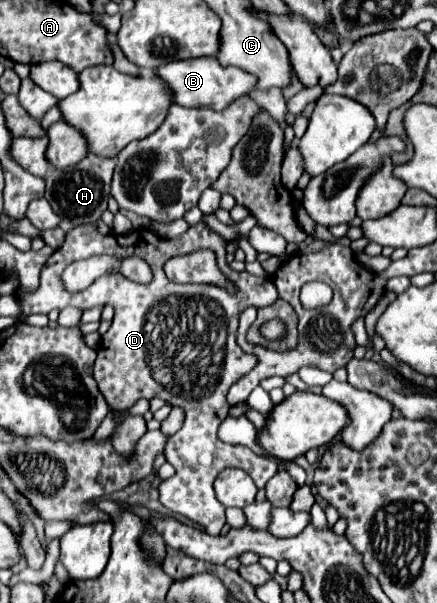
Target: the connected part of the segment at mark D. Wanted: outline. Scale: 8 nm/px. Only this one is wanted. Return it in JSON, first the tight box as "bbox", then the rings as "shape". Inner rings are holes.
{"bbox":[16,218,278,534],"shape":[[[204,218],[190,226],[178,238],[160,238],[152,230],[134,230],[130,234],[98,234],[92,224],[76,226],[66,234],[64,244],[48,258],[40,272],[40,284],[36,290],[16,292],[16,300],[22,308],[18,322],[24,322],[30,314],[48,314],[52,308],[76,306],[80,310],[92,308],[96,304],[112,304],[116,314],[112,326],[102,336],[98,358],[94,364],[94,380],[106,402],[114,408],[130,408],[138,398],[162,398],[172,406],[182,406],[186,410],[184,426],[168,440],[164,450],[166,460],[176,468],[176,474],[160,484],[160,502],[174,514],[182,514],[192,522],[198,522],[208,534],[220,534],[224,526],[224,506],[216,500],[212,482],[228,466],[242,468],[250,472],[258,488],[278,472],[278,462],[254,454],[248,446],[222,442],[218,428],[228,416],[226,392],[256,366],[256,356],[246,354],[238,342],[238,318],[248,306],[268,306],[276,300],[276,286],[272,280],[252,276],[248,272],[234,272],[226,262],[228,242],[208,228]],[[196,248],[212,248],[216,254],[218,267],[224,274],[236,274],[236,286],[244,294],[246,302],[240,304],[226,290],[210,284],[176,284],[165,276],[164,265],[168,258],[192,252]],[[90,254],[138,254],[146,256],[154,270],[150,284],[136,284],[124,276],[110,274],[98,278],[84,292],[68,292],[60,274],[68,264],[80,256]]]}

